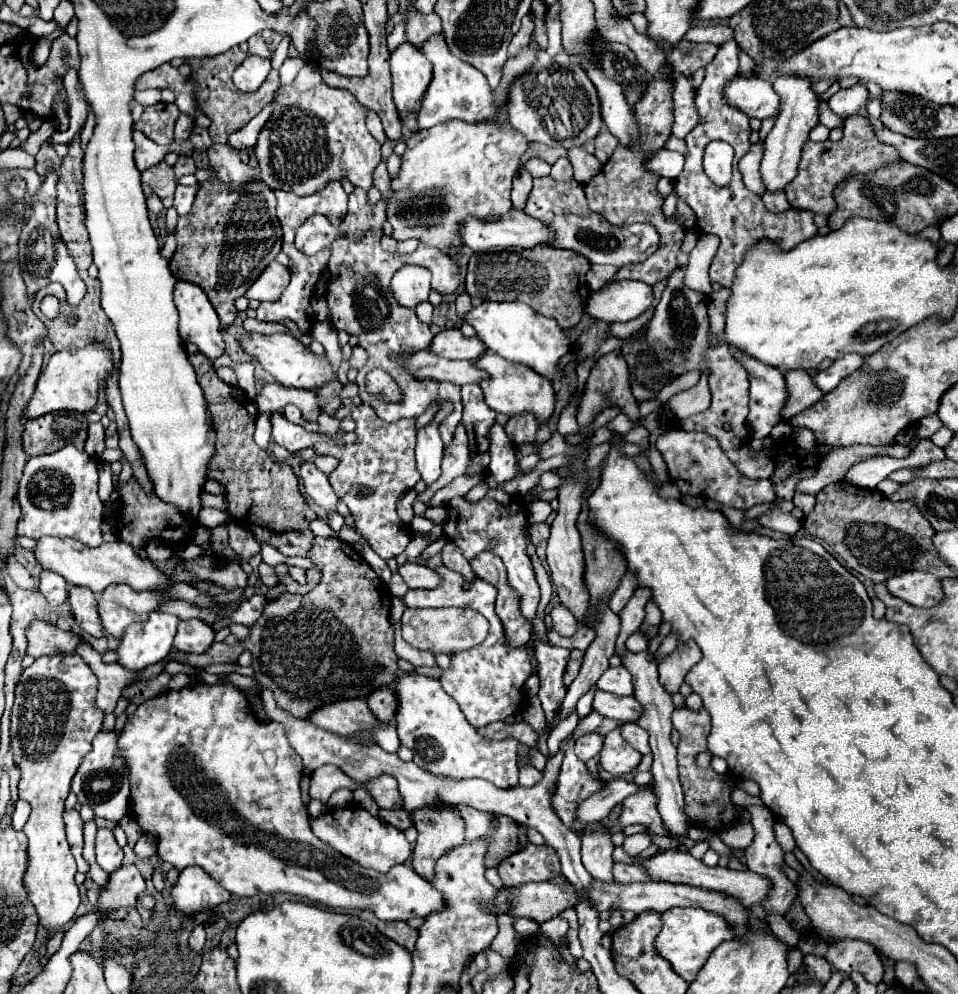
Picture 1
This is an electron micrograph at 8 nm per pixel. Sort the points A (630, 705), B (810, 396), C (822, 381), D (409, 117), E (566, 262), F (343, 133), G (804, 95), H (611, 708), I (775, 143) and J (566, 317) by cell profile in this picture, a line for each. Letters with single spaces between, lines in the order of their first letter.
A H
B
C
D
E J
F
G I

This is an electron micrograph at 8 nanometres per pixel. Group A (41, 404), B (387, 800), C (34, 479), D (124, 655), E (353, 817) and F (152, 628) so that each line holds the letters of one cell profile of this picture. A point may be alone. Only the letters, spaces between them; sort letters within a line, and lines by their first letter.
A
B
C
D F
E

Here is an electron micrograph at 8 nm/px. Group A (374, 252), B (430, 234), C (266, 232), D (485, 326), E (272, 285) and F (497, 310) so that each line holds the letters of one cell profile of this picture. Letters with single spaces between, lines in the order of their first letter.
A
B
C
D F
E

